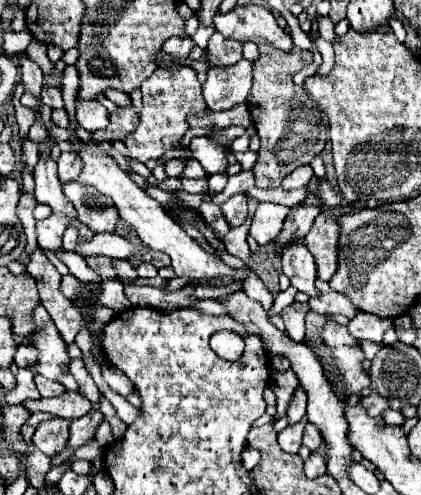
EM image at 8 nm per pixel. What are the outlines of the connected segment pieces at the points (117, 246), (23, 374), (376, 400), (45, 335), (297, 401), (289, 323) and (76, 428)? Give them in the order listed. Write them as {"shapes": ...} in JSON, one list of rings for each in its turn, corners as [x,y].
{"shapes":[[[[94,234],[94,238],[76,250],[80,256],[112,256],[120,260],[130,260],[136,254],[144,254],[146,248],[132,246],[124,236],[118,234]]],[[[20,368],[16,380],[18,380],[16,382],[16,388],[6,394],[8,404],[20,404],[24,400],[40,400],[40,392],[34,386],[34,374],[30,370]]],[[[376,392],[370,394],[370,396],[364,396],[362,398],[362,406],[368,410],[370,416],[376,416],[376,418],[382,418],[382,412],[390,408],[388,406],[388,400],[382,398],[382,396],[378,396]]],[[[38,304],[38,308],[34,310],[34,322],[37,327],[29,337],[32,338],[31,344],[36,346],[39,356],[38,362],[32,366],[32,372],[42,374],[48,380],[58,380],[60,376],[68,374],[70,358],[66,354],[66,344],[56,332],[52,318],[42,304]]],[[[296,388],[294,390],[294,396],[292,396],[292,400],[290,400],[290,406],[288,406],[288,418],[290,418],[290,424],[294,424],[294,422],[300,422],[304,416],[306,416],[306,392],[304,392],[304,388]]],[[[292,302],[288,308],[284,308],[282,318],[284,318],[284,326],[288,336],[294,342],[302,342],[304,340],[304,316],[308,312],[308,304],[300,304],[300,302]]],[[[90,410],[88,416],[82,416],[80,420],[70,422],[70,438],[68,438],[68,448],[80,448],[86,440],[94,438],[94,430],[102,422],[102,412],[100,410]]]]}

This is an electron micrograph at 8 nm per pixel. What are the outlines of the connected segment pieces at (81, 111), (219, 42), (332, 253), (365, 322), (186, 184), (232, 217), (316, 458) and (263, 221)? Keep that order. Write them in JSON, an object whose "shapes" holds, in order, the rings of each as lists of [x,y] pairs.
{"shapes":[[[[76,100],[76,120],[90,132],[110,124],[108,110],[98,100]]],[[[216,32],[210,42],[208,42],[208,68],[214,68],[214,66],[228,66],[228,64],[234,64],[234,62],[240,62],[242,60],[242,47],[243,44],[236,42],[236,40],[228,40]]],[[[320,213],[304,239],[308,252],[312,252],[316,260],[320,280],[330,280],[336,274],[338,236],[340,236],[340,222],[336,220],[336,216]]],[[[358,312],[347,325],[350,334],[356,340],[372,340],[372,342],[382,342],[382,336],[388,328],[392,328],[392,320],[388,318],[380,318],[374,314],[366,314],[366,312]]],[[[208,178],[202,180],[182,180],[182,190],[190,192],[190,194],[204,194],[204,190],[208,190]]],[[[234,194],[232,198],[228,198],[222,206],[222,216],[226,218],[226,222],[230,226],[240,226],[246,222],[248,218],[248,204],[246,204],[246,196],[244,194]]],[[[312,452],[310,458],[304,462],[304,472],[308,478],[318,478],[326,474],[326,460],[320,452]]],[[[258,204],[250,226],[250,234],[254,236],[254,240],[260,246],[270,244],[280,234],[288,212],[290,208],[280,204]]]]}

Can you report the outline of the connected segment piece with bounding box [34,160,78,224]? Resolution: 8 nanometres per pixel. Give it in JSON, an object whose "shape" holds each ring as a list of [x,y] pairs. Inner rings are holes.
{"shape":[[[38,160],[34,168],[34,196],[40,204],[46,204],[52,208],[52,212],[64,212],[70,220],[70,224],[78,222],[74,206],[68,202],[68,198],[62,194],[62,184],[56,174],[56,164],[52,160]]]}

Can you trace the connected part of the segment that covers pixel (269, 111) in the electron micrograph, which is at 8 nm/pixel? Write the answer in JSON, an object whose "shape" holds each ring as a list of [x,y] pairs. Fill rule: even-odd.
{"shape":[[[260,44],[258,46],[260,58],[254,62],[254,84],[252,84],[252,92],[248,96],[248,110],[254,122],[254,128],[262,140],[260,146],[260,156],[258,162],[254,164],[252,172],[256,176],[256,186],[258,188],[278,188],[282,184],[282,180],[298,166],[302,164],[310,164],[314,156],[318,156],[328,140],[328,122],[324,118],[324,114],[320,112],[318,104],[308,96],[308,90],[304,90],[302,86],[294,84],[294,74],[300,72],[304,66],[308,66],[312,62],[312,52],[294,48],[292,52],[282,52],[276,50],[268,44]]]}

